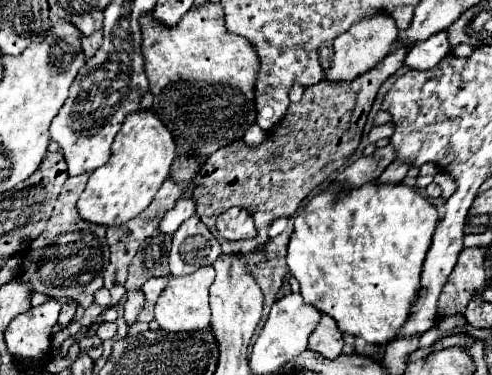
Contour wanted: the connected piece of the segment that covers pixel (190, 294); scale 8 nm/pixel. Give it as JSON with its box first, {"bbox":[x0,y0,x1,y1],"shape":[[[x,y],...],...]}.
{"bbox":[155,267,215,333],"shape":[[[213,267],[197,269],[195,273],[173,277],[167,285],[167,289],[161,293],[161,297],[155,303],[155,321],[159,323],[159,329],[169,333],[181,333],[181,331],[203,331],[209,327],[209,287],[215,279]]]}

